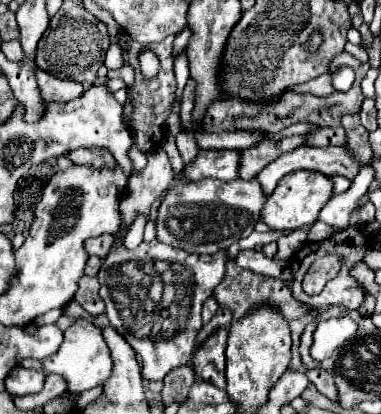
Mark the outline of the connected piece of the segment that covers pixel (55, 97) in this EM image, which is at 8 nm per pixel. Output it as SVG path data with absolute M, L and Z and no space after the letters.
M38 69L36 77L38 77L38 85L42 89L42 97L46 101L64 103L64 101L70 101L70 99L74 99L74 97L84 93L84 85L82 83L74 83L74 81L52 77L46 71Z

